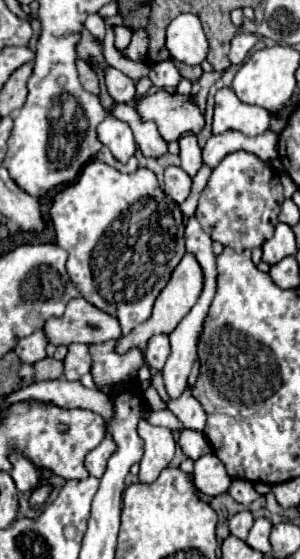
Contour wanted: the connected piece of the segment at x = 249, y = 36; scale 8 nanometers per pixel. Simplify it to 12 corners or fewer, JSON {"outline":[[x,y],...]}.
{"outline":[[238,33],[228,55],[234,65],[244,63],[258,41],[256,33]]}

